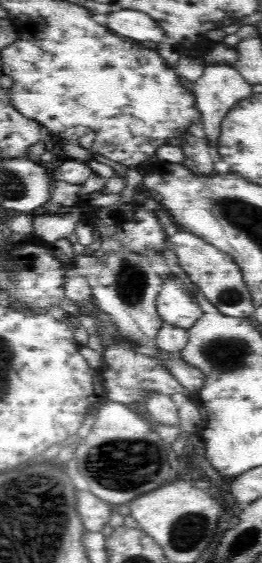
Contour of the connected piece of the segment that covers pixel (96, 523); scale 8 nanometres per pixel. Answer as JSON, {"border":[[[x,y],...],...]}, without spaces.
{"border":[[[77,490],[76,511],[87,531],[99,532],[110,520],[113,508],[90,491]]]}

